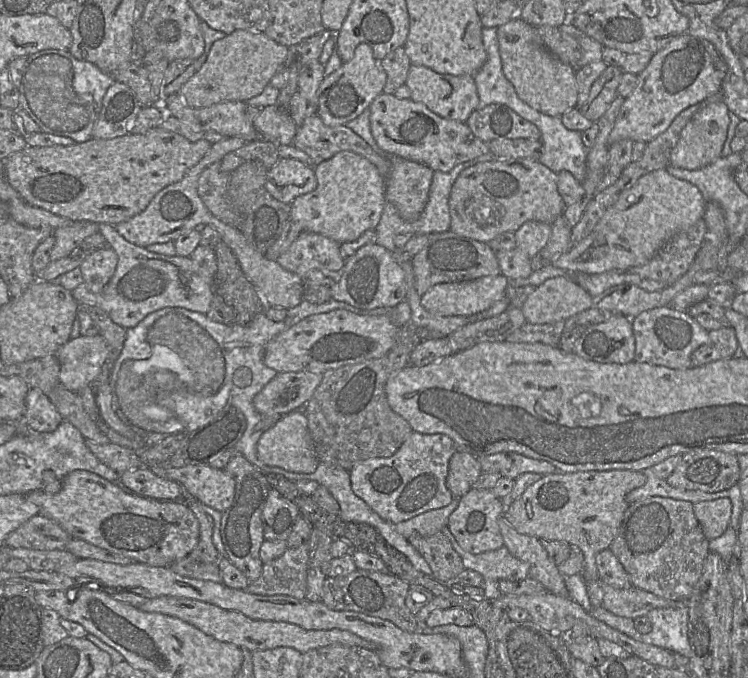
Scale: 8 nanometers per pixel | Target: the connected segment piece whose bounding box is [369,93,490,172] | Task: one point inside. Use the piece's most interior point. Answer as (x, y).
(401, 127)

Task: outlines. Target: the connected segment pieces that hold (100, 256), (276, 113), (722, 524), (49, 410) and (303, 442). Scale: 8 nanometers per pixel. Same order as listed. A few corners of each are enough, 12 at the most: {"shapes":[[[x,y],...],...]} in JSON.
{"shapes":[[[109,246],[79,267],[83,283],[101,293],[114,275],[118,256]],[[261,109],[253,125],[262,139],[291,145],[298,127],[287,109]],[[728,498],[693,504],[694,514],[710,541],[728,528]],[[30,388],[20,432],[49,433],[63,418],[40,389]],[[303,411],[262,434],[258,458],[289,472],[319,464]]]}

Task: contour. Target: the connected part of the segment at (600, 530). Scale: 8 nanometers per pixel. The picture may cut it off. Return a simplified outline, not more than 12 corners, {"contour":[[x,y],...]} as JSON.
{"contour":[[642,471],[544,475],[506,505],[518,533],[583,553],[592,608],[596,555],[617,536]]}

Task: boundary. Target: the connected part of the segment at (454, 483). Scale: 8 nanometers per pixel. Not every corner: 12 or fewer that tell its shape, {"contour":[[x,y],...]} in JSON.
{"contour":[[457,451],[446,486],[460,499],[481,474],[476,457]]}

